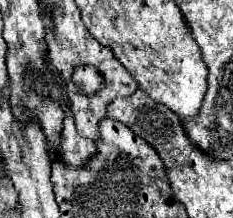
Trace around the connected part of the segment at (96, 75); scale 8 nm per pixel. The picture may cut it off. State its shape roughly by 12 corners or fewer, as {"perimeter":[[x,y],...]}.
{"perimeter":[[92,65],[74,67],[72,81],[86,95],[94,95],[106,81]]}

